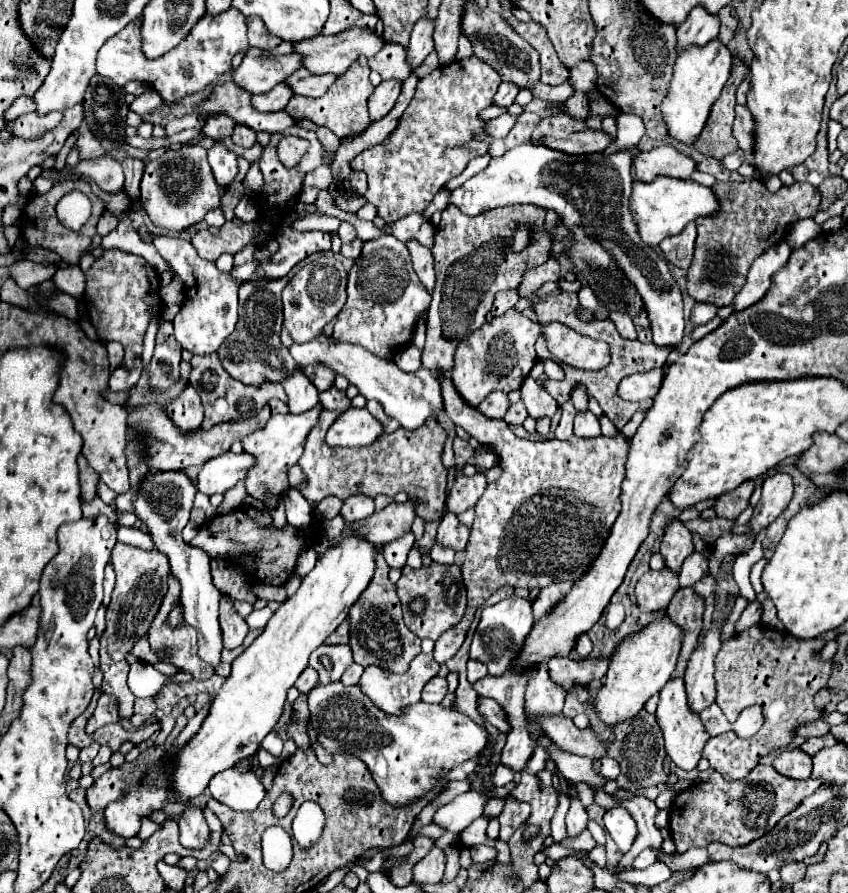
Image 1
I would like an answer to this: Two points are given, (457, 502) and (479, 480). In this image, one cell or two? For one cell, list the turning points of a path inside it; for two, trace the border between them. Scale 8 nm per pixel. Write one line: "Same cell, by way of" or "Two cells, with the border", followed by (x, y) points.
Same cell, by way of (478, 492)

